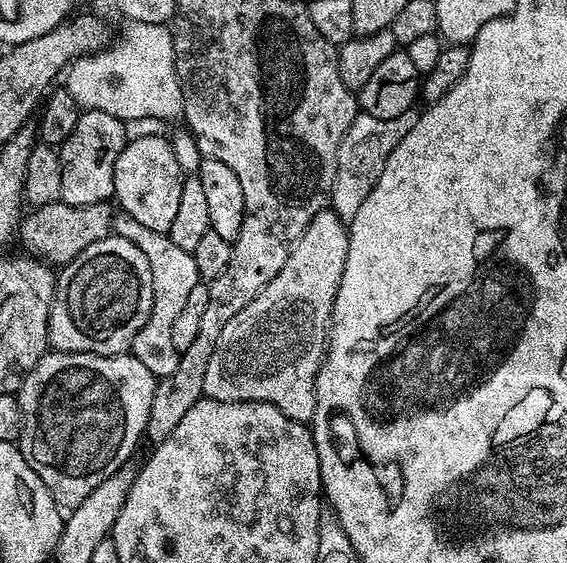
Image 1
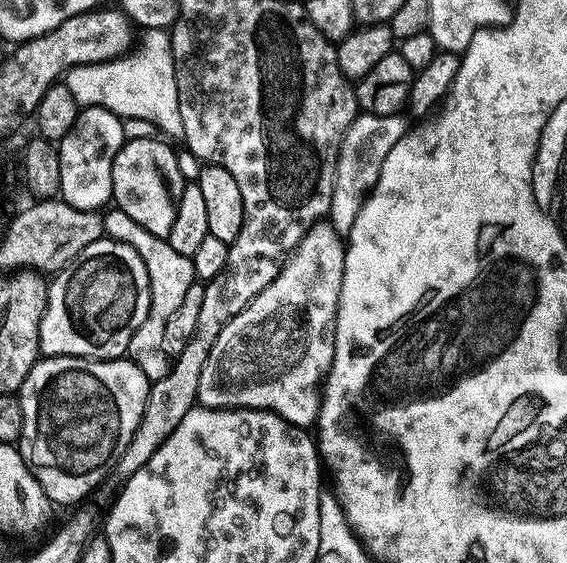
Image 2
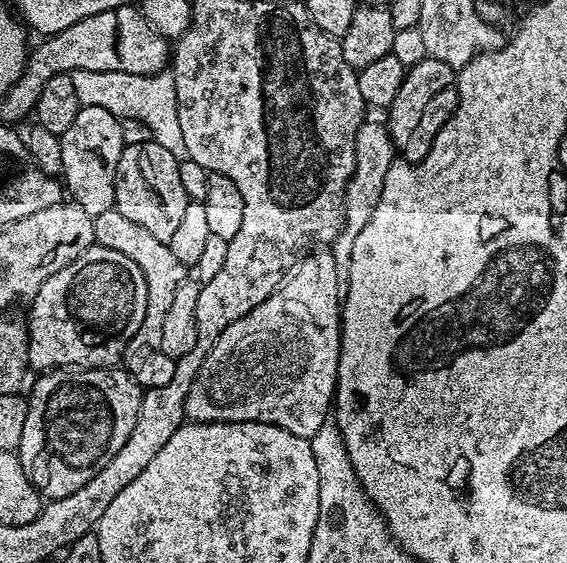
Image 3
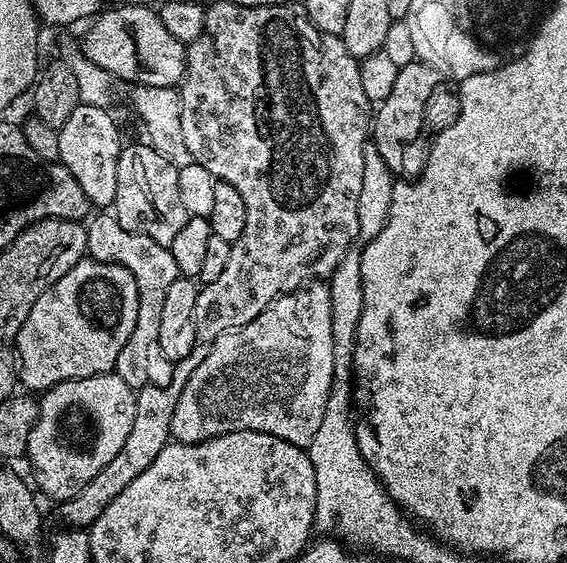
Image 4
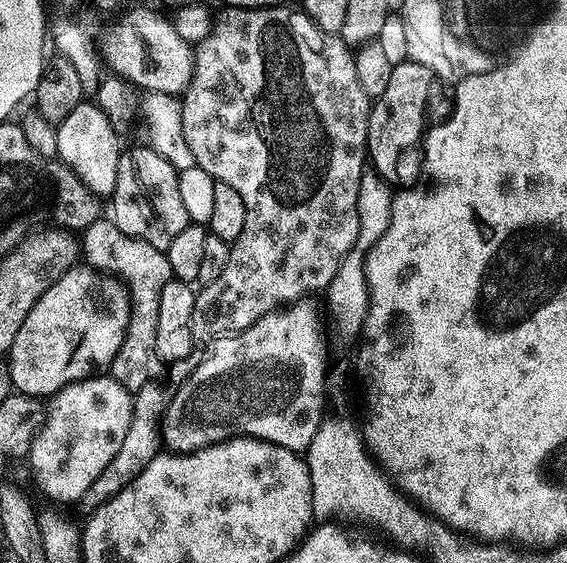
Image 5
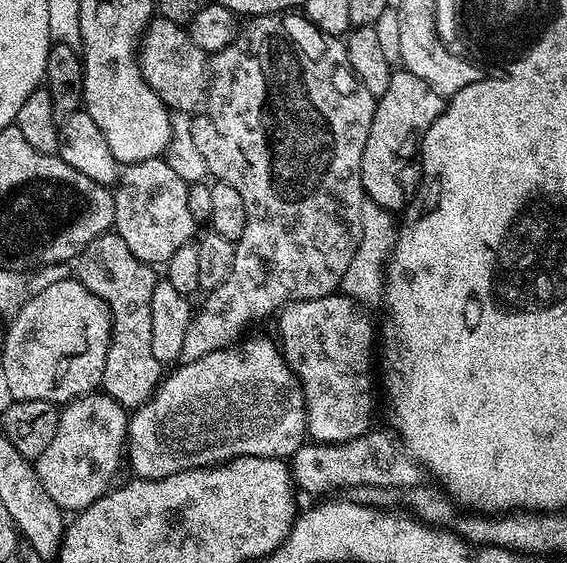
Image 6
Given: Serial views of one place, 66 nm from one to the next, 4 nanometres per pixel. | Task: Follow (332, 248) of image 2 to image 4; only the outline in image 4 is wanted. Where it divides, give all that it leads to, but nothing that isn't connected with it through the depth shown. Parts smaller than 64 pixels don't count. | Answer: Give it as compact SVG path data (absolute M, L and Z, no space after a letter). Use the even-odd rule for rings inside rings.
M312 282L297 292L280 296L254 322L222 334L208 348L206 358L186 382L172 415L173 441L197 444L227 432L254 430L274 434L294 446L307 449L325 413L331 375L334 374L334 337L331 334L331 302L328 284Z

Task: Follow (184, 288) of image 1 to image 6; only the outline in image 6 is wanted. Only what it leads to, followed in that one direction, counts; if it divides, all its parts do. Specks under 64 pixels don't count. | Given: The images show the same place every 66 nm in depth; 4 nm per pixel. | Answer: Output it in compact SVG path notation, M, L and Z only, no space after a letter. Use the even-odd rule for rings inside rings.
M112 230L90 242L90 246L80 253L76 266L75 279L84 284L86 290L102 298L112 316L112 341L100 379L102 391L126 410L135 410L152 397L162 379L162 365L154 358L150 343L150 298L154 298L157 269L136 258L130 252L130 246Z

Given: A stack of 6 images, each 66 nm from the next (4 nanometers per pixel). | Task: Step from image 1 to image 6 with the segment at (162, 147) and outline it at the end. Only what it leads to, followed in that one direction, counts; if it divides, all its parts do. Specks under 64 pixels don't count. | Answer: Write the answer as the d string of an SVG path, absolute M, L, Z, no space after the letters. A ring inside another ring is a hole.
M164 158L130 164L119 173L114 188L114 231L122 238L122 242L126 242L126 246L130 246L130 252L136 258L153 266L164 266L174 250L193 243L197 235L196 216L192 213L188 192L188 183L178 178L176 169L171 168Z

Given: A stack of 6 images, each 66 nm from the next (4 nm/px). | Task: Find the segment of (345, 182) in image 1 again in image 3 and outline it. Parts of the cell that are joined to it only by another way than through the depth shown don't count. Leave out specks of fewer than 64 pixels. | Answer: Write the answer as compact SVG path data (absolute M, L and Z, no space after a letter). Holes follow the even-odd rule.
M366 120L359 128L358 138L355 142L356 164L354 174L351 175L350 182L347 183L346 194L344 195L344 228L339 232L338 238L332 241L330 245L338 275L338 284L342 288L347 287L348 284L354 241L377 208L378 198L382 194L382 185L386 180L386 173L396 158L394 151L396 151L396 145L393 143L385 123Z

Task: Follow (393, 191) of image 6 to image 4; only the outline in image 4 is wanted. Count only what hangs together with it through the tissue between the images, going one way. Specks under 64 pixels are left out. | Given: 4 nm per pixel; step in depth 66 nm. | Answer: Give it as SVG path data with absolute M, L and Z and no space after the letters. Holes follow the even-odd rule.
M411 60L398 70L398 78L394 78L390 94L386 94L386 98L375 105L370 120L370 140L388 166L394 165L395 160L402 159L408 144L419 138L420 131L424 128L424 111L440 83L442 77L434 66L425 64L423 60Z

